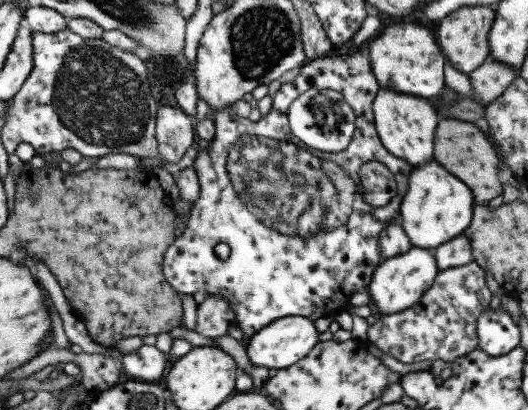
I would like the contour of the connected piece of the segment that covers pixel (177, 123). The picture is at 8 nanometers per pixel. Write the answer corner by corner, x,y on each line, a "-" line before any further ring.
158,107
155,111
157,158
176,163
194,146
194,119
176,107

